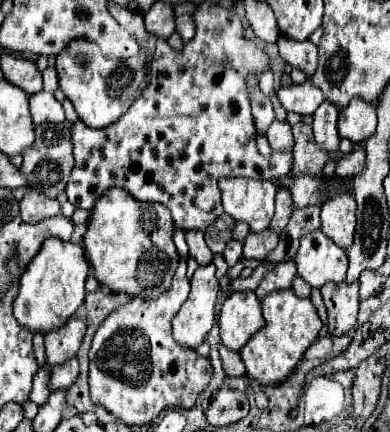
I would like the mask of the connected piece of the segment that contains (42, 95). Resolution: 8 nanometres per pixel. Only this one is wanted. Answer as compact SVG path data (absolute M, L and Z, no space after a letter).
M39 91L35 95L29 95L29 107L35 123L63 123L63 107L61 103L53 97L53 93Z

